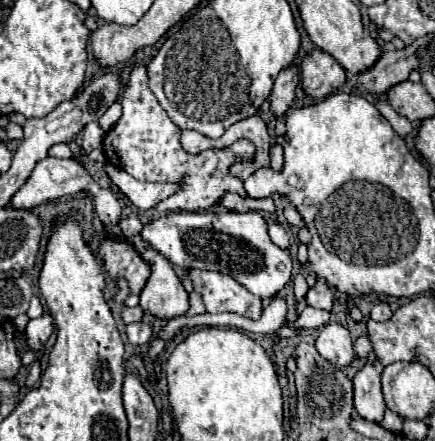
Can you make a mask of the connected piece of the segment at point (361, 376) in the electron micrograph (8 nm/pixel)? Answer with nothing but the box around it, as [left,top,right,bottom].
[352,364,386,422]

